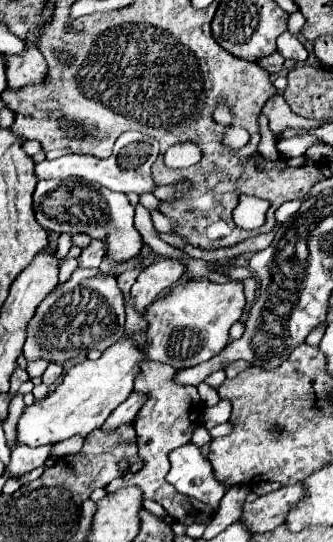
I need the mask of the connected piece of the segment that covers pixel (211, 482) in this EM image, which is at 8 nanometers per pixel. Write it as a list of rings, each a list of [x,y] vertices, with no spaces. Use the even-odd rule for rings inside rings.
[[[184,444],[170,454],[170,472],[166,480],[182,494],[202,500],[210,506],[218,506],[226,494],[226,486],[220,484],[214,474],[208,458],[202,456],[198,446]]]

